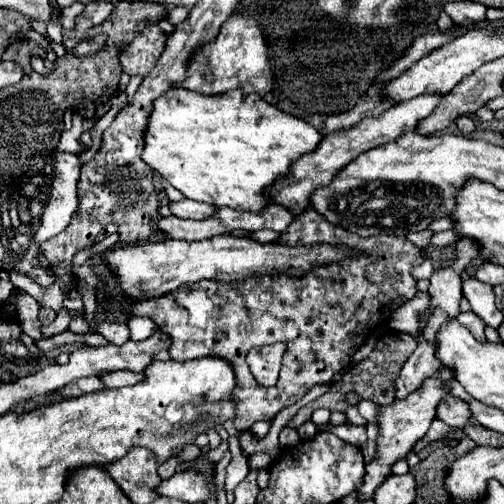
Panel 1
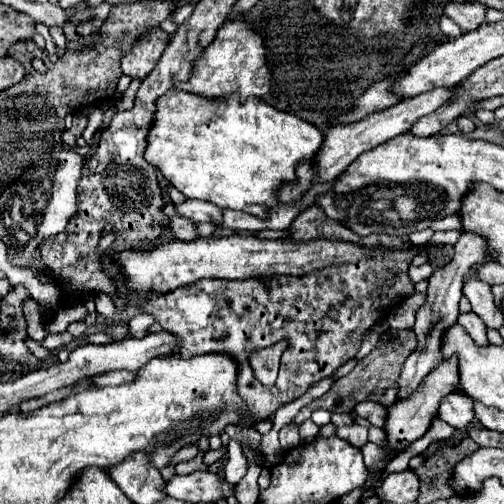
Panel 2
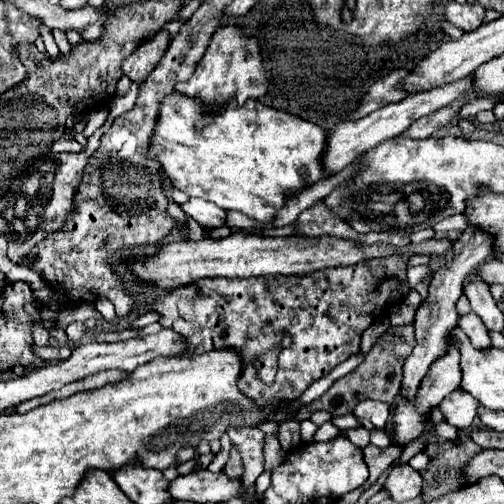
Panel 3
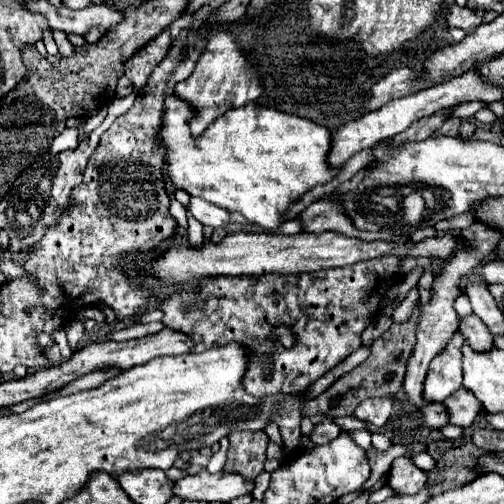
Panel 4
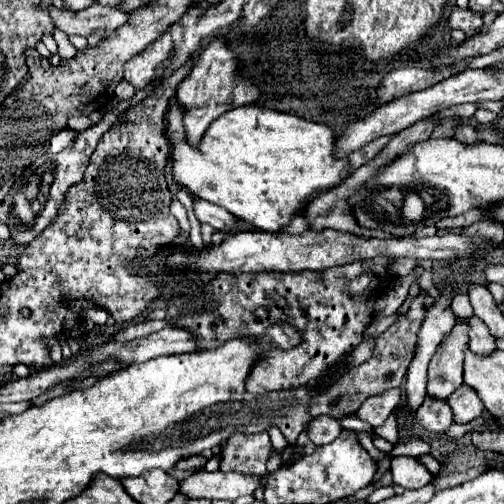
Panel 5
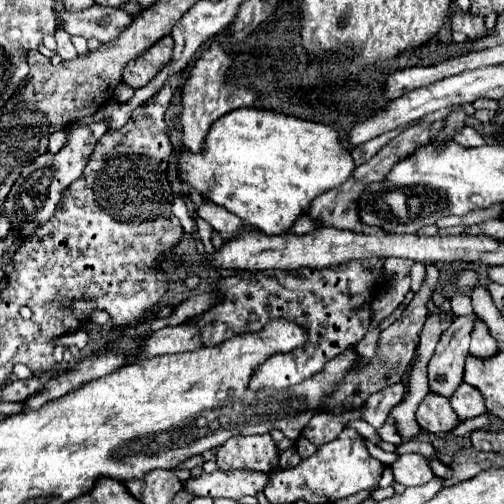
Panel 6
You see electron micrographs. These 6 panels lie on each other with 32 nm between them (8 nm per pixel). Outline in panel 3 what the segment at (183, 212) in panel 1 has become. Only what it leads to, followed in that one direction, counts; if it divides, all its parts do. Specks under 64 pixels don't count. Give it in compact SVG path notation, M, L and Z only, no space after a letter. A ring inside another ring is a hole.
M190 198L186 204L180 206L184 210L186 216L194 218L198 224L204 224L204 226L224 226L224 220L226 220L226 210L218 208L216 204L212 202L206 202L206 200L200 200L200 198Z

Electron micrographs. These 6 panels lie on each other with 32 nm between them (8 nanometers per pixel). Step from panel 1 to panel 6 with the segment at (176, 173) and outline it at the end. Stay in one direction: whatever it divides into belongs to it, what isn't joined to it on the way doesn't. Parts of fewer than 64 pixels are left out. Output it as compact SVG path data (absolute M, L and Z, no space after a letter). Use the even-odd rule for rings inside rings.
M258 108L224 114L210 126L202 152L192 154L180 144L176 158L178 180L268 234L286 232L318 194L340 186L356 170L334 128Z

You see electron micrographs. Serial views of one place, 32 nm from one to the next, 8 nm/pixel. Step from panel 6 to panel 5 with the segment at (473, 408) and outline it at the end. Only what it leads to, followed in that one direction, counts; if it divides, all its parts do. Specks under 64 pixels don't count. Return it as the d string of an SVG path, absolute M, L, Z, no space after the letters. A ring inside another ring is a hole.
M460 386L452 396L446 398L446 404L452 408L456 424L468 424L484 412L484 404L468 386Z

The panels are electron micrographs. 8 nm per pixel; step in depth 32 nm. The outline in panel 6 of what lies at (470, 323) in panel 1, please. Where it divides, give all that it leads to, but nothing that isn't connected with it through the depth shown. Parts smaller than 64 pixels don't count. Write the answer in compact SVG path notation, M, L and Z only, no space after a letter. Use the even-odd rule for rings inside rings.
M474 320L474 330L470 336L472 336L472 342L470 342L472 356L486 358L486 356L494 356L498 352L496 340L490 336L490 330L482 320Z

